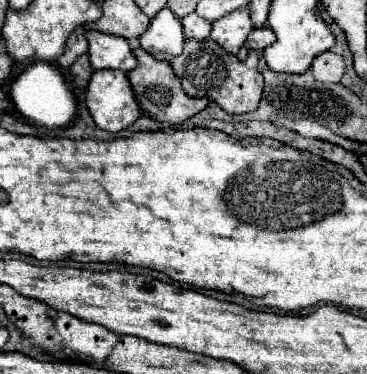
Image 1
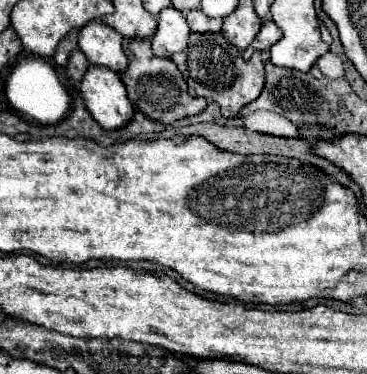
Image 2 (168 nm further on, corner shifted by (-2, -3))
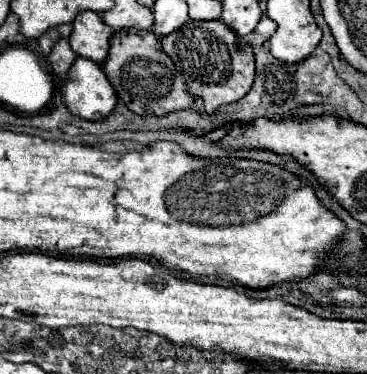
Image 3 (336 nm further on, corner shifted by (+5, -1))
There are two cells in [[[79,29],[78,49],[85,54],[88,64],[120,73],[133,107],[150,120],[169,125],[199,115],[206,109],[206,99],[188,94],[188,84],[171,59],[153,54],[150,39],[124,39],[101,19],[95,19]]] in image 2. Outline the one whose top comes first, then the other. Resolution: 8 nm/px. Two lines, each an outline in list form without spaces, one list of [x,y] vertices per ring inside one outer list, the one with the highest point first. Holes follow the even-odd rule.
[[[95,19],[79,29],[78,49],[85,54],[88,64],[118,73],[127,70],[129,60],[124,52],[124,37],[119,32],[101,19]]]
[[[134,38],[124,39],[124,52],[129,60],[128,68],[120,73],[127,89],[130,102],[133,107],[141,111],[150,120],[169,125],[183,118],[189,118],[201,114],[207,107],[208,102],[203,97],[194,97],[188,94],[188,84],[181,75],[181,71],[169,58],[161,58],[153,54],[150,39]]]

